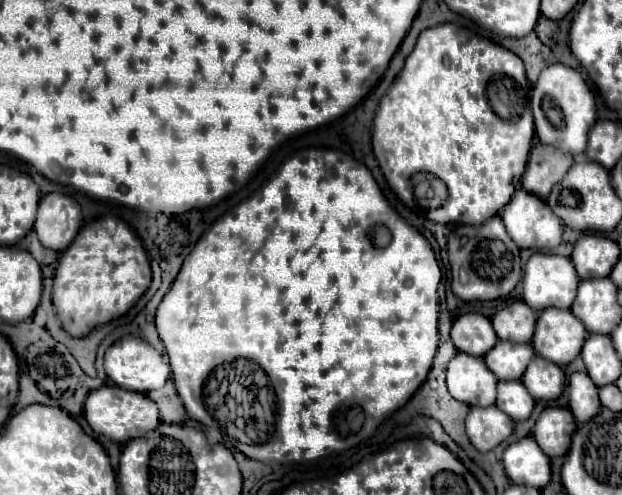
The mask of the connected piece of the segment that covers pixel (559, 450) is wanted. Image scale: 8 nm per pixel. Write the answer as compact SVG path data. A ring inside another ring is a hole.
M563 407L543 409L533 429L533 437L537 439L537 445L549 457L565 455L573 433L575 433L575 419L571 411Z

